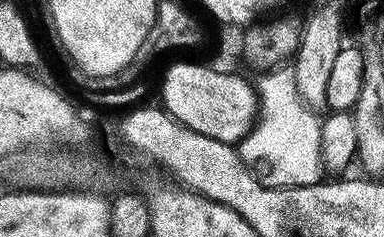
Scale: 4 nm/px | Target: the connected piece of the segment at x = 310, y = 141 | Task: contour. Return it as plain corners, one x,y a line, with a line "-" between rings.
266,71
259,77
262,78
256,81
256,92
260,116
252,132
240,143
242,160
256,167
271,188
318,184
324,173
319,114
311,110
297,93
293,72

